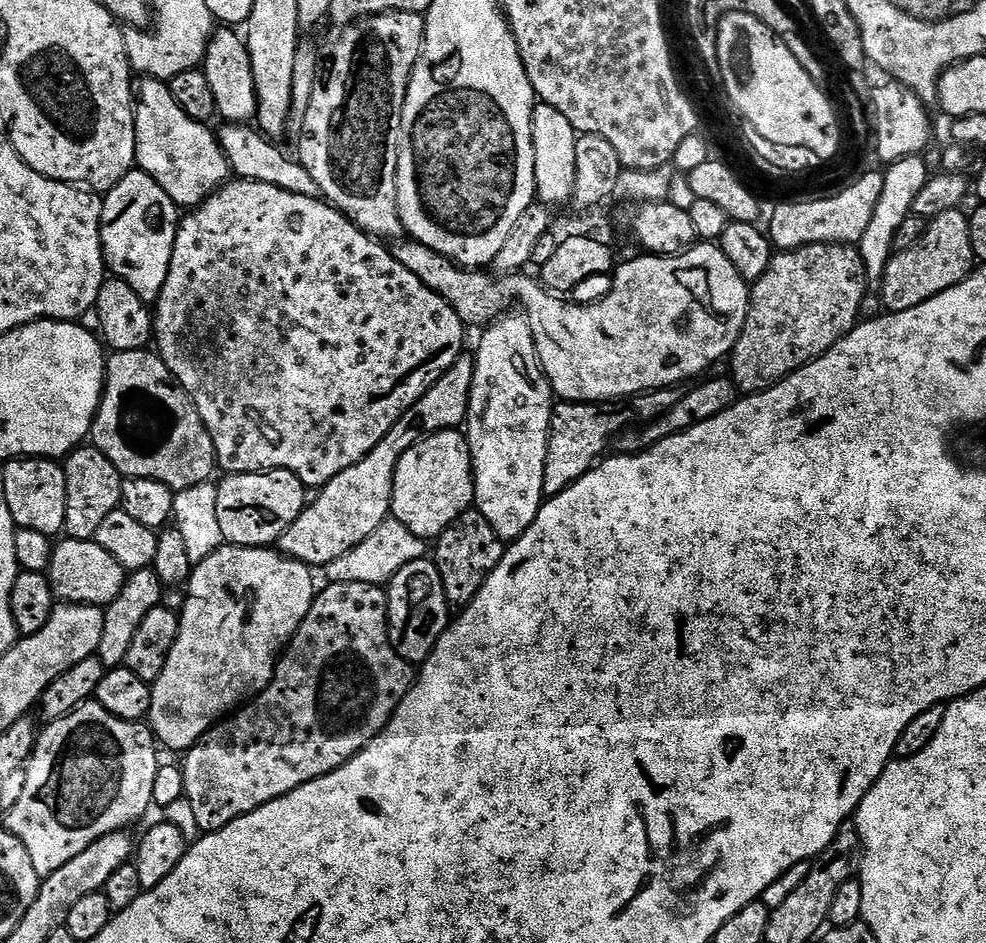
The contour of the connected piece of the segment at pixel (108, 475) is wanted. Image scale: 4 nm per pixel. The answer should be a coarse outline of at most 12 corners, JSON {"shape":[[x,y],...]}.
{"shape":[[94,446],[73,448],[64,532],[91,540],[124,480]]}

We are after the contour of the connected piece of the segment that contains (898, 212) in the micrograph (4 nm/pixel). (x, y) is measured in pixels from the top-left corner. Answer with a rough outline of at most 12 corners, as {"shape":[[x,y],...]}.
{"shape":[[923,155],[883,169],[882,194],[858,245],[869,285],[894,255],[930,169]]}

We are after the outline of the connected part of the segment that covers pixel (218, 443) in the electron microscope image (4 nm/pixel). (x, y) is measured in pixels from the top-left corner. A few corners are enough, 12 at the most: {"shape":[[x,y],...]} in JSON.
{"shape":[[320,198],[181,219],[155,351],[228,474],[362,462],[464,321]]}

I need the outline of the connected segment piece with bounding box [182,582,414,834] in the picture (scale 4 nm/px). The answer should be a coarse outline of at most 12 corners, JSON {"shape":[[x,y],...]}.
{"shape":[[321,587],[272,681],[183,753],[201,833],[353,760],[413,665]]}

